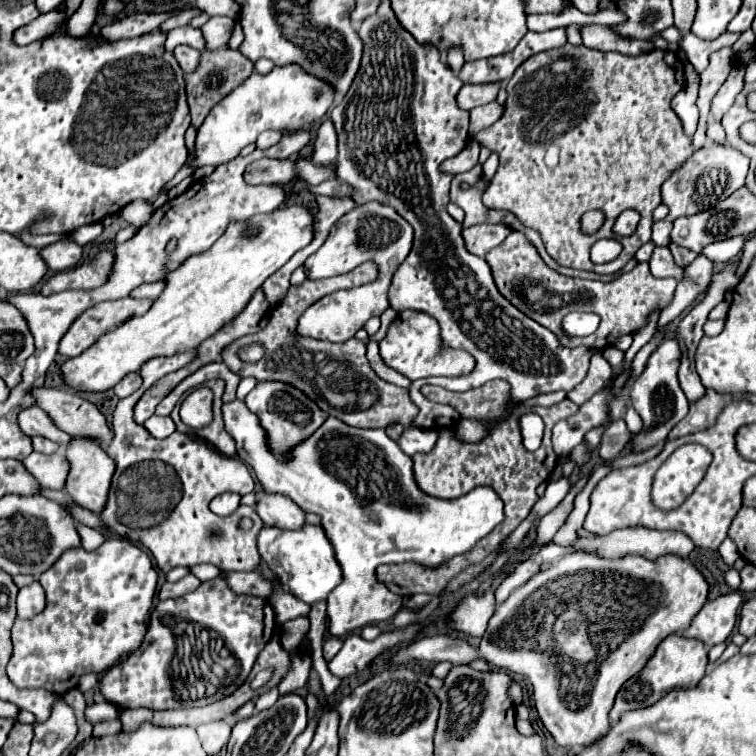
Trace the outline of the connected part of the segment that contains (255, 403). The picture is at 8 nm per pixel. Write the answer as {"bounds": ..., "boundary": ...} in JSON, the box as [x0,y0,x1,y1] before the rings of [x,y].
{"bounds":[245,381,327,463],"boundary":[[[277,381],[257,383],[257,387],[245,397],[245,405],[259,417],[259,423],[267,433],[267,445],[271,447],[271,453],[277,455],[277,459],[283,463],[291,459],[291,447],[295,447],[295,443],[303,443],[303,439],[309,439],[309,435],[313,435],[313,431],[317,431],[319,425],[323,425],[327,419],[327,413],[323,413],[299,389]]]}

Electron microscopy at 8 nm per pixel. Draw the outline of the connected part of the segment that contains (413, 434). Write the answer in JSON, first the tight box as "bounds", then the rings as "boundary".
{"bounds":[397,427,439,457],"boundary":[[[407,427],[397,443],[403,449],[403,453],[413,457],[415,453],[429,453],[435,447],[435,443],[437,443],[437,435],[439,433],[433,431],[433,429]]]}

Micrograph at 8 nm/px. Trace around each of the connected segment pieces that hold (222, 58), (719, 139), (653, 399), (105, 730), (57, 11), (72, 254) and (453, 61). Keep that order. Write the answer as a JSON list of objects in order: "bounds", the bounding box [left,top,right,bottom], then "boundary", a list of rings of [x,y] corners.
[{"bounds":[185,47,253,127],"boundary":[[[229,47],[217,49],[217,51],[203,51],[199,67],[195,73],[185,75],[187,79],[187,101],[191,109],[193,125],[199,127],[213,105],[217,105],[225,95],[229,95],[235,87],[239,87],[249,75],[253,73],[253,61],[243,57],[239,51],[233,51]]]},{"bounds":[707,121,725,144],"boundary":[[[709,121],[709,125],[707,125],[707,137],[709,137],[713,143],[724,144],[725,131],[723,131],[721,123],[717,123],[717,121]]]},{"bounds":[631,335,687,451],"boundary":[[[669,335],[649,357],[645,371],[637,377],[633,389],[631,389],[631,405],[641,415],[645,429],[633,437],[633,449],[645,451],[661,441],[667,439],[667,433],[687,415],[687,397],[683,395],[679,381],[677,381],[677,369],[679,369],[681,349],[675,335]]]},{"bounds":[95,719,121,737],"boundary":[[[119,719],[95,725],[95,737],[101,737],[101,735],[117,735],[119,731],[121,731],[121,721]]]},{"bounds":[15,3,65,45],"boundary":[[[59,3],[53,11],[43,13],[37,19],[33,19],[31,23],[27,23],[27,27],[19,27],[19,31],[15,33],[15,43],[27,45],[27,43],[47,37],[47,33],[51,33],[57,27],[57,23],[65,17],[63,13],[65,13],[65,7],[63,7],[63,3]]]},{"bounds":[41,241,83,273],"boundary":[[[57,241],[57,243],[41,249],[41,255],[43,255],[45,263],[49,265],[49,269],[59,273],[59,271],[67,271],[71,267],[77,267],[81,261],[83,249],[75,241]]]},{"bounds":[447,49,463,73],"boundary":[[[451,49],[449,53],[447,53],[447,65],[451,67],[451,71],[453,73],[457,73],[459,71],[459,67],[463,67],[463,53],[461,51],[457,51],[457,49]]]}]

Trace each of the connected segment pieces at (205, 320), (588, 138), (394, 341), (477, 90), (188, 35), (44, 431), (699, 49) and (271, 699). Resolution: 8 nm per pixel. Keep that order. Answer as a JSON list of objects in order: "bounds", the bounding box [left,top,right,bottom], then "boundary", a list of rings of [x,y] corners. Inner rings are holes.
[{"bounds":[61,205,315,391],"boundary":[[[303,205],[281,207],[271,215],[255,215],[255,219],[245,221],[245,223],[231,223],[227,231],[211,245],[211,249],[187,257],[181,267],[177,267],[165,277],[167,289],[157,297],[157,301],[145,315],[131,317],[119,329],[105,333],[83,355],[69,359],[61,367],[65,383],[81,391],[107,391],[115,387],[119,379],[123,379],[123,375],[131,371],[139,371],[141,365],[151,357],[173,355],[173,353],[197,347],[201,341],[217,333],[239,311],[243,311],[243,307],[249,303],[251,295],[263,285],[263,281],[269,275],[273,275],[279,267],[283,267],[297,251],[307,247],[313,235],[315,235],[315,213]]]},{"bounds":[473,43,693,275],"boundary":[[[569,43],[559,49],[537,53],[529,59],[573,59],[573,63],[523,63],[507,83],[509,97],[501,119],[473,137],[477,143],[499,155],[499,169],[483,195],[483,205],[487,209],[511,211],[525,227],[535,229],[541,235],[547,253],[553,255],[559,265],[595,271],[599,275],[617,273],[631,257],[635,257],[637,249],[645,241],[651,241],[653,209],[661,203],[661,185],[667,177],[671,177],[673,171],[677,171],[677,167],[681,167],[693,155],[691,139],[683,133],[681,121],[671,109],[671,99],[677,91],[683,89],[685,67],[673,51],[653,49],[641,57],[629,57],[611,51],[599,53],[585,45],[573,47]],[[533,115],[551,117],[551,121],[537,135],[535,141],[531,139]],[[591,209],[603,211],[603,225],[607,225],[607,221],[611,221],[613,225],[613,221],[625,209],[635,209],[643,217],[635,233],[623,237],[623,251],[611,263],[595,265],[589,261],[589,249],[597,239],[615,237],[613,227],[599,227],[595,235],[583,235],[579,231],[581,215]]]},{"bounds":[379,311,475,379],"boundary":[[[403,311],[391,325],[385,335],[385,339],[379,343],[383,361],[399,371],[401,375],[413,379],[429,377],[429,375],[445,375],[445,377],[459,377],[471,373],[475,361],[473,357],[463,349],[445,349],[441,351],[441,337],[439,337],[439,325],[437,321],[423,313],[423,311]],[[465,369],[465,371],[463,371]]]},{"bounds":[457,83,499,111],"boundary":[[[487,83],[487,85],[463,85],[457,93],[457,105],[465,111],[471,111],[479,105],[487,105],[495,101],[499,93],[499,83]]]},{"bounds":[165,27,203,51],"boundary":[[[179,27],[175,31],[169,31],[167,33],[167,43],[165,43],[165,49],[167,51],[173,51],[175,45],[189,45],[189,47],[195,47],[195,49],[203,49],[203,35],[201,35],[201,29],[195,29],[195,27]]]},{"bounds":[19,407,73,447],"boundary":[[[39,407],[23,409],[19,413],[19,425],[21,425],[21,429],[27,435],[31,435],[31,437],[35,437],[35,435],[47,437],[47,439],[59,443],[61,447],[67,447],[71,443],[71,439],[73,439],[71,435],[67,435],[65,431],[61,431],[59,427],[55,427],[55,423],[51,421],[51,417],[45,411],[41,411]]]},{"bounds":[681,31,739,73],"boundary":[[[729,31],[723,33],[723,35],[719,35],[717,39],[711,39],[711,41],[703,41],[703,39],[695,37],[693,33],[683,33],[681,47],[685,49],[687,59],[689,59],[689,63],[693,65],[695,73],[701,73],[701,71],[707,67],[709,55],[711,55],[713,51],[717,51],[717,49],[721,49],[721,47],[725,47],[725,45],[735,43],[737,39],[739,39],[739,33],[729,33]]]},{"bounds":[255,687,279,711],"boundary":[[[273,687],[273,689],[269,689],[267,693],[261,693],[261,695],[259,695],[259,699],[257,699],[257,703],[255,703],[255,709],[257,709],[257,711],[269,709],[277,699],[279,699],[279,691]]]}]

